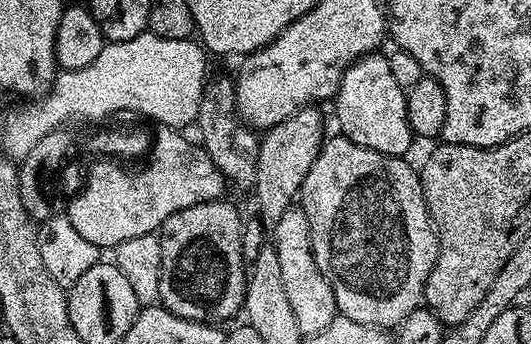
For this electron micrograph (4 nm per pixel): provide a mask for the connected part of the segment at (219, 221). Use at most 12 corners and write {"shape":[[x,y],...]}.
{"shape":[[200,202],[161,225],[159,302],[183,320],[242,313],[243,218]]}

